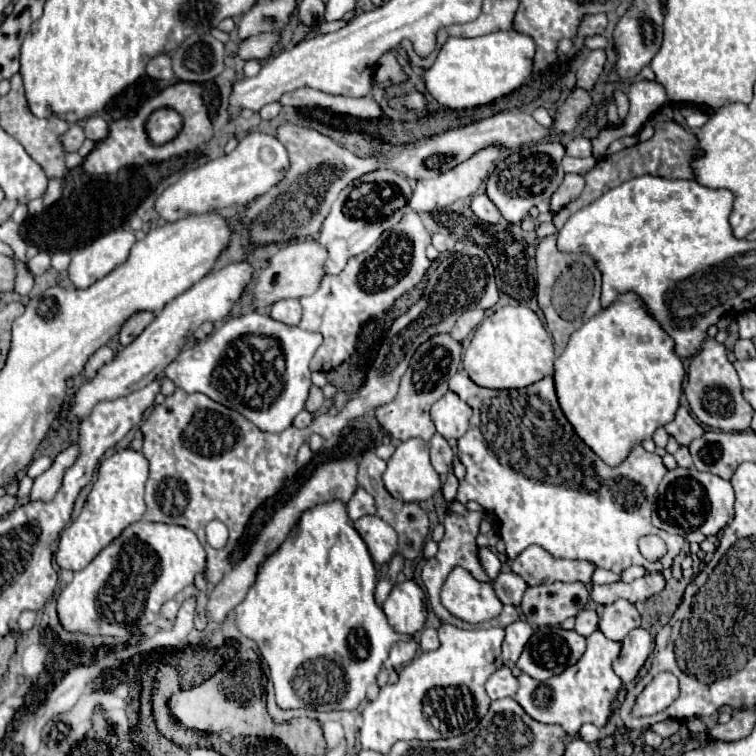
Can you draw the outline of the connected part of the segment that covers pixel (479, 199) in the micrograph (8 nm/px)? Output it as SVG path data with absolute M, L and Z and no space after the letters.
M475 194L471 200L471 210L475 212L477 218L497 224L501 218L501 212L497 210L497 206L491 202L491 198L487 194Z

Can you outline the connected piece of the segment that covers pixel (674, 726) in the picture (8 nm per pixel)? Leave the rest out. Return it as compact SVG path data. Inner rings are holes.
M663 720L663 722L653 724L651 730L653 730L655 734L663 736L663 738L669 738L669 736L673 736L673 734L679 730L679 726L681 726L681 724L679 724L677 720Z

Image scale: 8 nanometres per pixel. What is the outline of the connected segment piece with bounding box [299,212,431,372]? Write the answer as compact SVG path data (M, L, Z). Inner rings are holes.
M407 212L399 224L381 234L377 244L373 244L367 252L353 256L341 274L325 276L315 294L301 298L303 318L299 326L323 334L323 344L311 360L311 370L327 372L345 362L355 352L359 326L369 318L387 312L401 294L411 290L425 276L431 264L425 256L425 248L429 242L431 236L425 230L419 214ZM379 272L385 272L385 278L391 276L393 284L381 284Z

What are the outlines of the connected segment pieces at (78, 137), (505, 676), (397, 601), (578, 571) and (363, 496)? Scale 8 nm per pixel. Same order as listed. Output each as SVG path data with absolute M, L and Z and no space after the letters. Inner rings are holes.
M69 126L69 130L65 134L59 136L59 142L61 146L67 150L67 152L77 152L79 146L83 144L85 140L85 134L83 134L83 128L81 126Z
M501 666L499 670L495 670L489 676L489 680L485 684L485 690L487 690L491 700L515 696L515 692L517 692L517 678L511 674L511 670L507 666Z
M413 580L395 584L383 602L383 612L395 632L415 634L425 626L425 594Z
M541 546L525 548L513 562L511 568L519 574L527 584L543 584L543 582L573 582L581 580L585 584L591 582L595 572L595 564L587 560L565 560L555 558Z
M357 488L357 492L353 494L353 498L347 502L347 512L349 512L349 518L355 522L363 516L371 516L377 512L375 508L375 500L371 494L367 494L363 488Z

